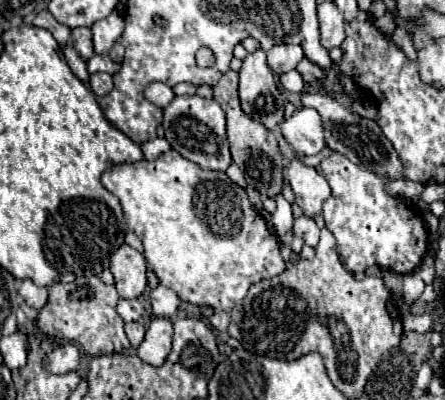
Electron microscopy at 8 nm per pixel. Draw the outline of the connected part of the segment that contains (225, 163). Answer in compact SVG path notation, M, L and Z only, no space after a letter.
M175 96L163 112L165 140L175 152L179 152L187 160L193 160L201 168L219 172L225 172L229 168L233 160L229 154L229 142L225 140L225 112L213 98L207 100L199 96Z

